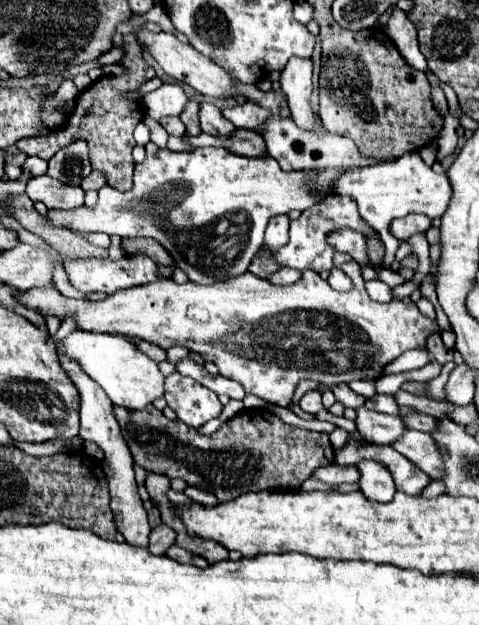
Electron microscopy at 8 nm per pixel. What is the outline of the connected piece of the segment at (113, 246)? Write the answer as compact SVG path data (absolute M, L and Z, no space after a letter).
M113 235L110 236L110 240L111 243L109 248L106 250L105 255L113 261L120 260L124 256L124 253L120 248L122 238L117 235Z

